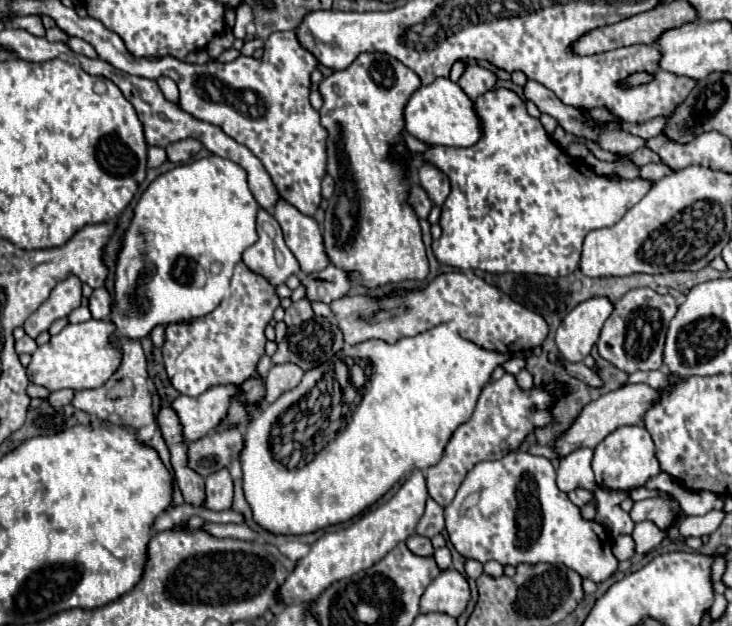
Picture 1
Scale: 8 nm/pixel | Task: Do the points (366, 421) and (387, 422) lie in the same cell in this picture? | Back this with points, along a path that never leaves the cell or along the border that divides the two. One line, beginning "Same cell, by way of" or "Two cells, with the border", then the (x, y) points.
Same cell, by way of (377, 428)

